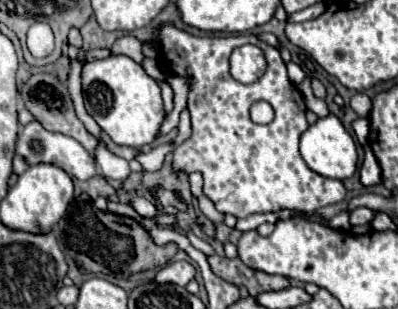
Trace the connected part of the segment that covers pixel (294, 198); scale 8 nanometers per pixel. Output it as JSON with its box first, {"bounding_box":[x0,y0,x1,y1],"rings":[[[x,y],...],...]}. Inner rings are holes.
{"bounding_box":[154,23,346,219],"rings":[[[160,23],[154,39],[158,47],[158,65],[166,75],[178,75],[188,79],[188,111],[192,117],[192,137],[174,149],[172,169],[174,173],[202,173],[204,177],[204,195],[216,205],[220,213],[230,213],[238,219],[248,217],[252,213],[280,211],[280,209],[298,209],[302,213],[314,213],[320,207],[334,205],[344,201],[346,189],[342,181],[328,179],[314,173],[298,151],[298,139],[308,129],[306,121],[306,105],[300,89],[288,79],[286,65],[272,45],[260,41],[256,35],[230,35],[230,37],[196,37],[188,31],[174,27],[172,23]],[[252,43],[260,47],[268,59],[268,69],[260,81],[252,85],[242,85],[230,77],[228,57],[234,47]],[[256,101],[268,101],[274,109],[274,121],[268,125],[256,125],[250,119],[250,107]]]}

